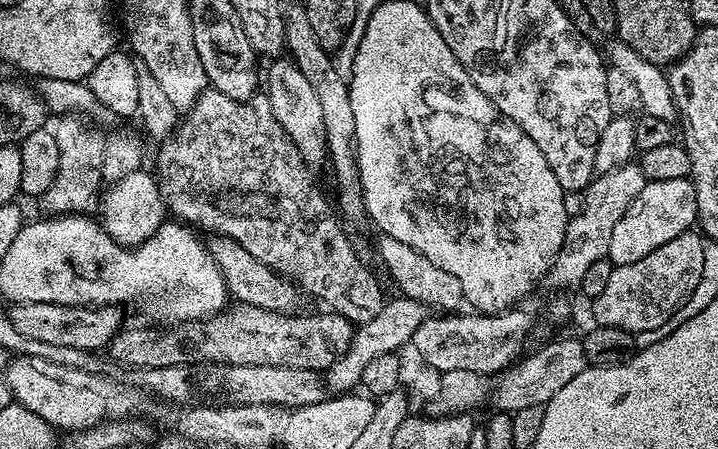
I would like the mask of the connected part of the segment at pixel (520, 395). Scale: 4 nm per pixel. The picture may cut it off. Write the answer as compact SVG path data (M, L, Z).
M577 337L548 342L542 348L526 356L527 354L505 369L499 377L501 380L498 406L501 411L509 414L522 410L523 407L543 407L548 404L554 394L558 394L571 378L576 378L589 365L585 356L584 343Z

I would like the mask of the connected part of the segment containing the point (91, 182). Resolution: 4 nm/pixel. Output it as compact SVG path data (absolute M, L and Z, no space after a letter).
M76 114L61 116L55 121L52 128L54 138L58 138L58 174L54 176L54 182L50 186L50 190L46 190L46 194L38 197L38 204L45 208L47 215L52 218L59 218L69 214L84 214L89 210L88 207L92 203L97 203L98 197L101 195L102 187L105 183L102 174L102 154L104 153L105 133L99 127L93 126L87 119L81 118Z

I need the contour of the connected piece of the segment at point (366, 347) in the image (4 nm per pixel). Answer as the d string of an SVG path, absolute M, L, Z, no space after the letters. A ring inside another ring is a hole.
M407 298L389 299L384 305L382 314L370 322L359 325L352 333L352 341L346 351L341 352L332 363L331 368L327 369L328 384L332 387L331 391L336 394L344 394L349 390L355 389L360 384L362 374L366 370L366 365L373 358L379 358L382 354L391 352L399 353L400 347L411 345L412 335L422 326L422 322L429 319L430 309L428 305L409 300Z

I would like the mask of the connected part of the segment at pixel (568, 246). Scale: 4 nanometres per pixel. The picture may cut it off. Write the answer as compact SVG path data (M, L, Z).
M636 162L601 172L593 179L583 191L584 209L569 219L564 244L548 268L546 283L550 287L575 289L582 282L585 271L598 259L607 257L610 237L614 235L614 226L618 226L618 218L627 214L634 198L642 194L645 183L644 172Z

